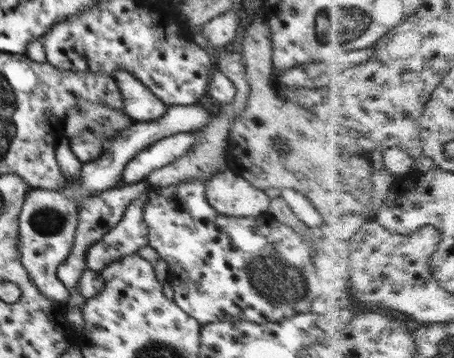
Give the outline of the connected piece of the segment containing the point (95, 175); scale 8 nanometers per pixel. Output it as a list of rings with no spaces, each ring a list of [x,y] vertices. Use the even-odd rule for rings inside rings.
[[[200,103],[188,106],[168,106],[166,113],[160,116],[159,120],[135,123],[127,130],[116,134],[112,138],[111,146],[105,150],[104,154],[95,161],[84,163],[80,176],[76,176],[74,180],[66,180],[64,188],[48,190],[31,187],[24,198],[19,214],[18,249],[20,262],[26,268],[32,284],[50,300],[67,304],[70,300],[70,293],[57,277],[57,270],[74,245],[78,203],[98,191],[114,188],[116,183],[122,180],[126,164],[138,152],[151,146],[153,142],[174,134],[204,129],[214,118],[216,118],[215,106],[210,112],[204,106],[200,106]]]

